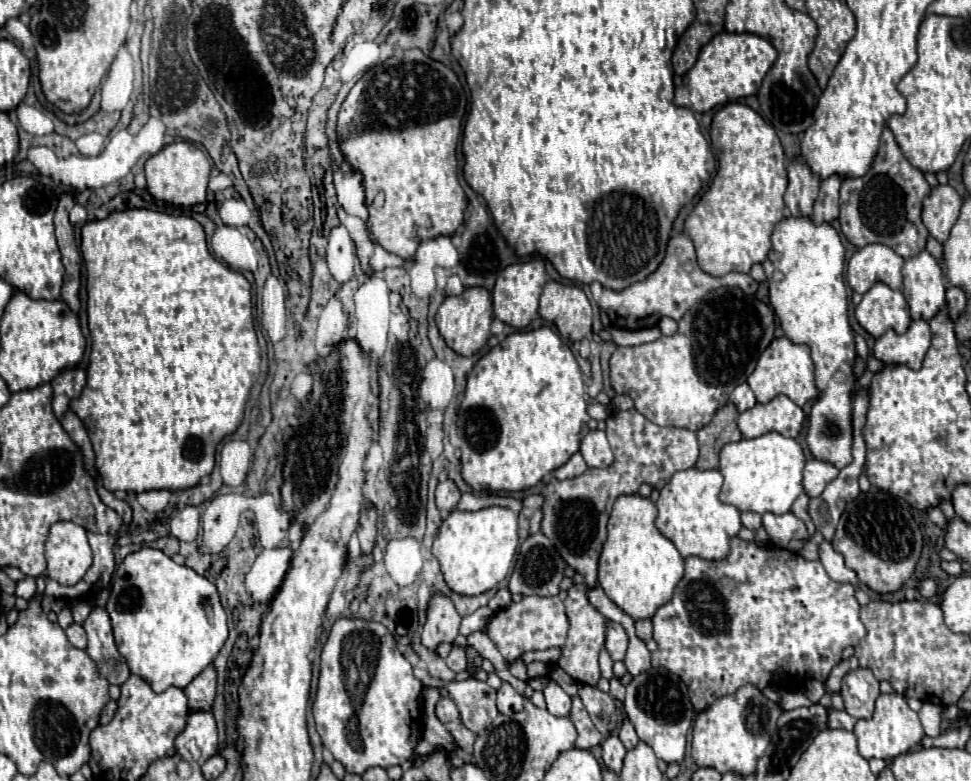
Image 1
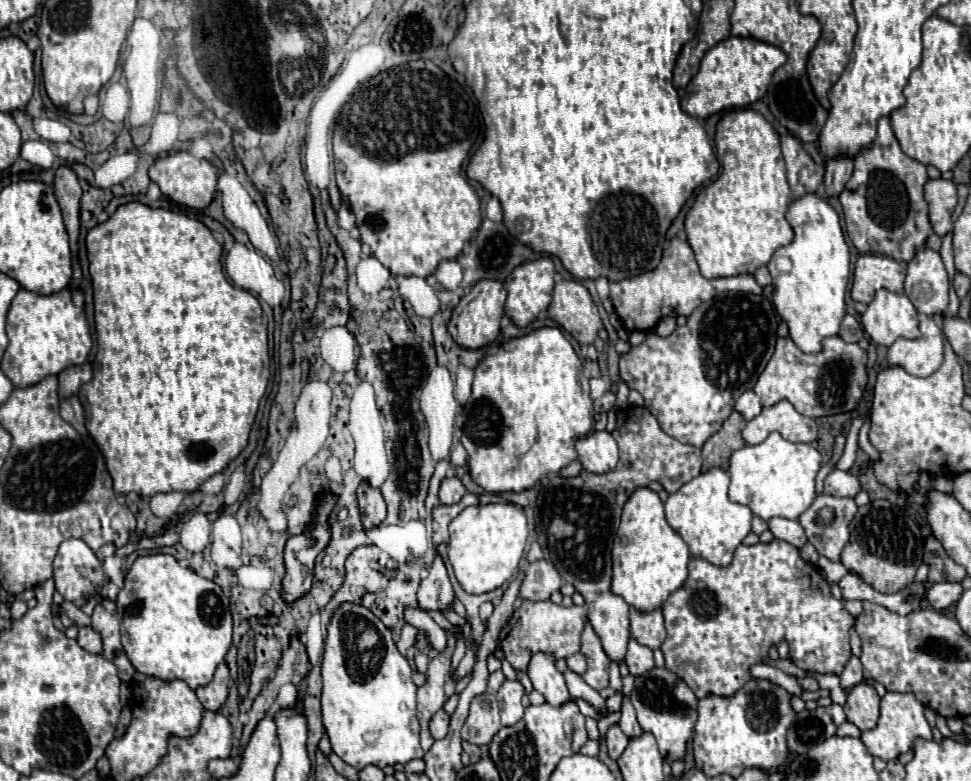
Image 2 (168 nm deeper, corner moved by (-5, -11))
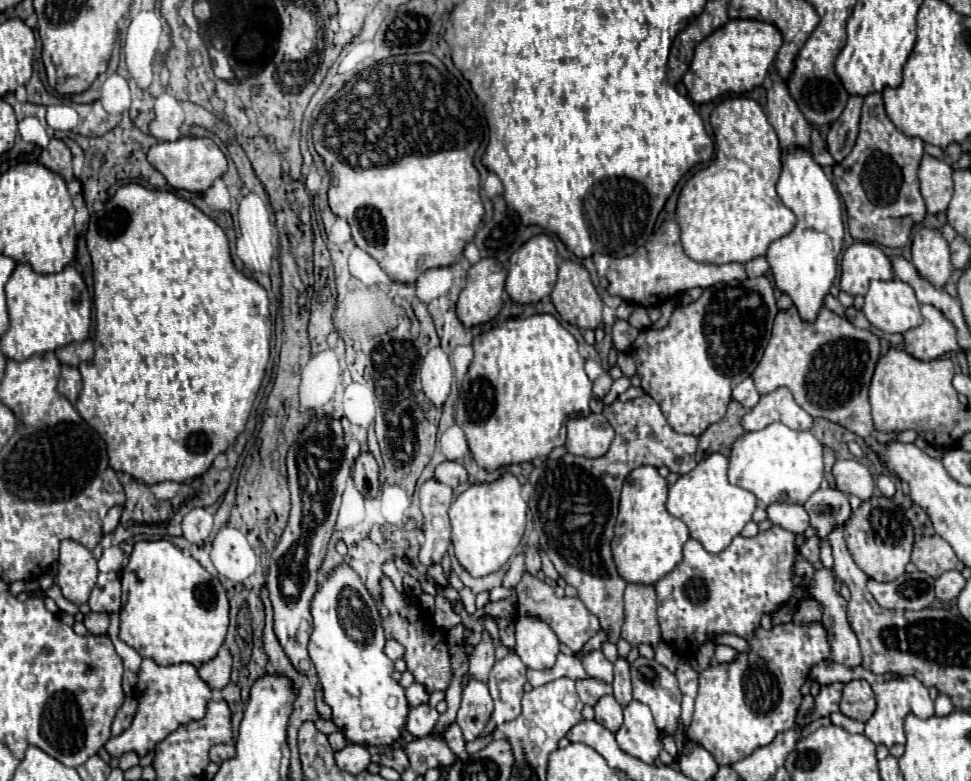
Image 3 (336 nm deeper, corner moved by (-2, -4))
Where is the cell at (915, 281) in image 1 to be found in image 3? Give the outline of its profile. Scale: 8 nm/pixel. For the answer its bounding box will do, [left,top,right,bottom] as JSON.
[913,227,953,287]

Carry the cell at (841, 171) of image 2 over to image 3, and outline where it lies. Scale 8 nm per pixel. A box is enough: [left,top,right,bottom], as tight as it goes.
[827,95,863,163]

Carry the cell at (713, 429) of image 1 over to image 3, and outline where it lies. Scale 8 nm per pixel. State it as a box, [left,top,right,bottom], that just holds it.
[695,401,745,461]

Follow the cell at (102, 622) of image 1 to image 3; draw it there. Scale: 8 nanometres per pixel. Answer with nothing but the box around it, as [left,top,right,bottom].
[89,573,121,613]

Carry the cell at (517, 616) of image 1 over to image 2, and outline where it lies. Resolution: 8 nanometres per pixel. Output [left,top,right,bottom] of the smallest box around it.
[498,600,586,672]

